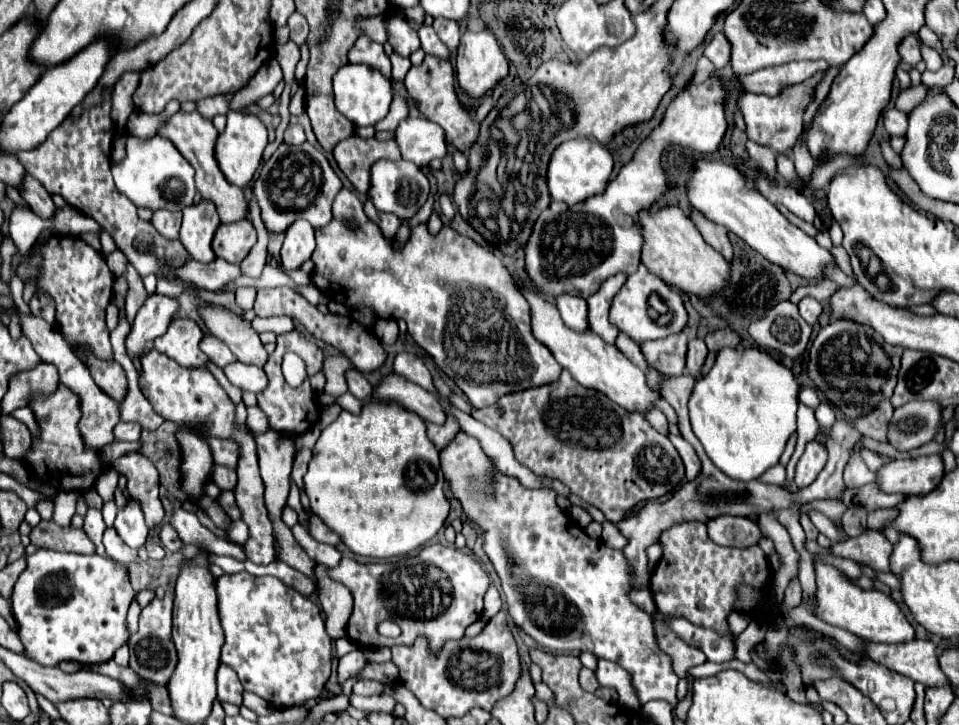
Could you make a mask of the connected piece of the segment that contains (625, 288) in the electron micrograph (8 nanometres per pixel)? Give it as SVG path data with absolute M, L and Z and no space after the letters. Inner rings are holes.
M638 267L634 273L630 273L626 277L626 283L620 287L620 291L612 299L608 317L610 317L610 323L620 333L626 333L637 344L641 341L650 341L650 339L662 339L662 337L668 337L676 331L682 331L686 327L686 321L688 321L688 313L684 309L684 303L682 303L680 295L674 293L664 281L656 279L656 275L648 275L648 271L644 271L644 267ZM652 295L658 295L660 301L668 307L666 317L652 317L652 313L650 313L650 309L652 309L650 307L650 297Z

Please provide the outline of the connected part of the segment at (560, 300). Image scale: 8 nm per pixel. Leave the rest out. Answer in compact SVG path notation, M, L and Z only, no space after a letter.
M560 295L560 297L556 297L556 307L558 307L564 323L568 323L568 327L574 327L576 331L588 329L588 307L582 297Z

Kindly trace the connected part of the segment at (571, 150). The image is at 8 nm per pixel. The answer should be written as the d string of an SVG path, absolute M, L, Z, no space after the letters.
M572 139L558 145L550 157L548 163L548 189L552 201L562 201L566 205L574 205L578 201L584 201L592 195L600 195L610 179L612 173L612 153L606 145L594 141L594 139Z

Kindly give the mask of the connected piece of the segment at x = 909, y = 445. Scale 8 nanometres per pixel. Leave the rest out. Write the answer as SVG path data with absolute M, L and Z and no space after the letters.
M908 403L894 409L888 423L888 443L898 451L910 451L934 439L942 411L936 403Z

